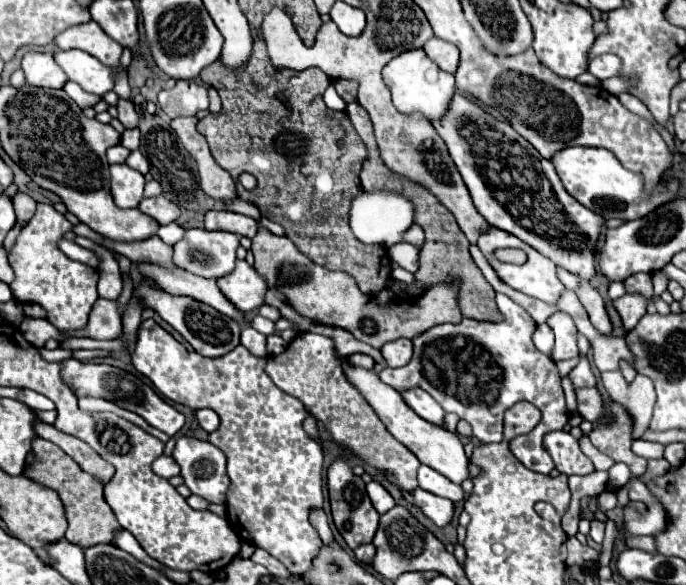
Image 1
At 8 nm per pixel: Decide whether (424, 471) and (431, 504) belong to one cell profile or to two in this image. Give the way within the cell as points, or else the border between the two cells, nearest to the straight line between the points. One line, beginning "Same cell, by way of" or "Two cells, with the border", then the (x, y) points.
Two cells, with the border (419, 488), (424, 489), (426, 492), (433, 493), (433, 495), (438, 495), (439, 497), (450, 499), (451, 501), (453, 501), (454, 504)

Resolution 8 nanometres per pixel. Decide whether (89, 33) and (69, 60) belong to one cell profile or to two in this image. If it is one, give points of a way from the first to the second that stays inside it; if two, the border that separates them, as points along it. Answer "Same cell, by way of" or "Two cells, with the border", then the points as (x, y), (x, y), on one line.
Two cells, with the border (57, 49), (61, 51), (78, 49), (89, 53), (90, 56), (98, 59), (104, 66), (117, 69)

